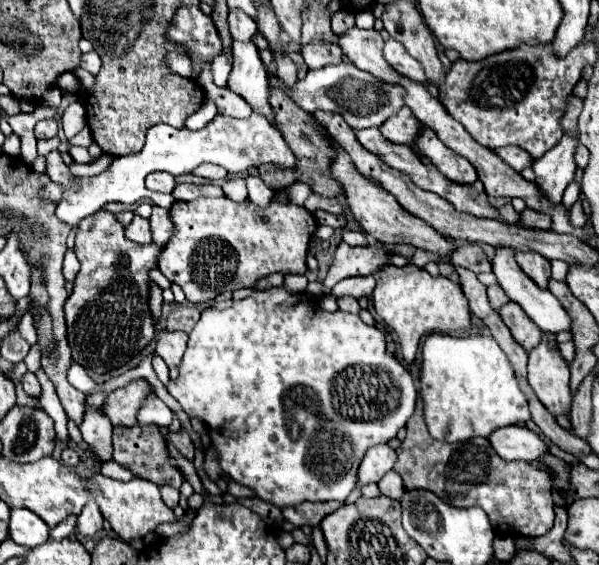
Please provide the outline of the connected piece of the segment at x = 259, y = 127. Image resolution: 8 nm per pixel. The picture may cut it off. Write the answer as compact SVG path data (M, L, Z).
M217 114L203 130L187 130L187 128L173 128L169 124L157 124L149 128L147 142L141 152L113 158L109 168L97 176L85 176L77 180L77 190L69 186L69 190L63 194L61 202L57 204L57 218L67 222L69 226L77 228L79 222L93 212L101 210L101 206L109 202L123 202L123 204L135 204L141 198L151 198L159 207L169 210L175 199L171 194L156 193L146 189L145 176L155 170L169 172L173 176L191 174L199 164L213 162L223 168L227 168L229 174L241 174L249 168L259 168L263 164L275 164L277 168L293 170L295 168L295 156L287 142L281 138L281 134L259 114L251 114L245 120L233 120Z

